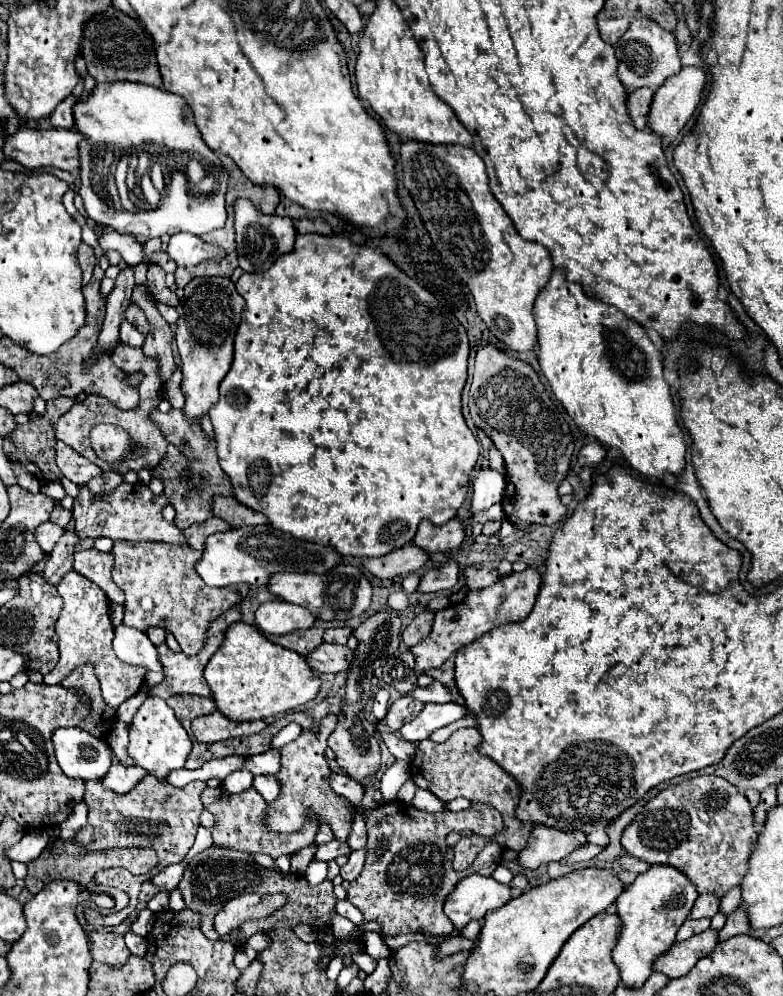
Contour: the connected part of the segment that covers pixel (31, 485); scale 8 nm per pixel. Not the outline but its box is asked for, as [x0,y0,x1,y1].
[10,461,40,493]

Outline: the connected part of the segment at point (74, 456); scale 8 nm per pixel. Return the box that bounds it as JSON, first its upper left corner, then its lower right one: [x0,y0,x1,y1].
[56,441,100,485]

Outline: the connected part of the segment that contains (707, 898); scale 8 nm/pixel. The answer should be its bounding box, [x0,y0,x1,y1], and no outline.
[690,895,720,919]

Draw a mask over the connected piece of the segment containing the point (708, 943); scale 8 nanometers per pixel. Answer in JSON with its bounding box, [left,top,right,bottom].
[654,929,718,977]

